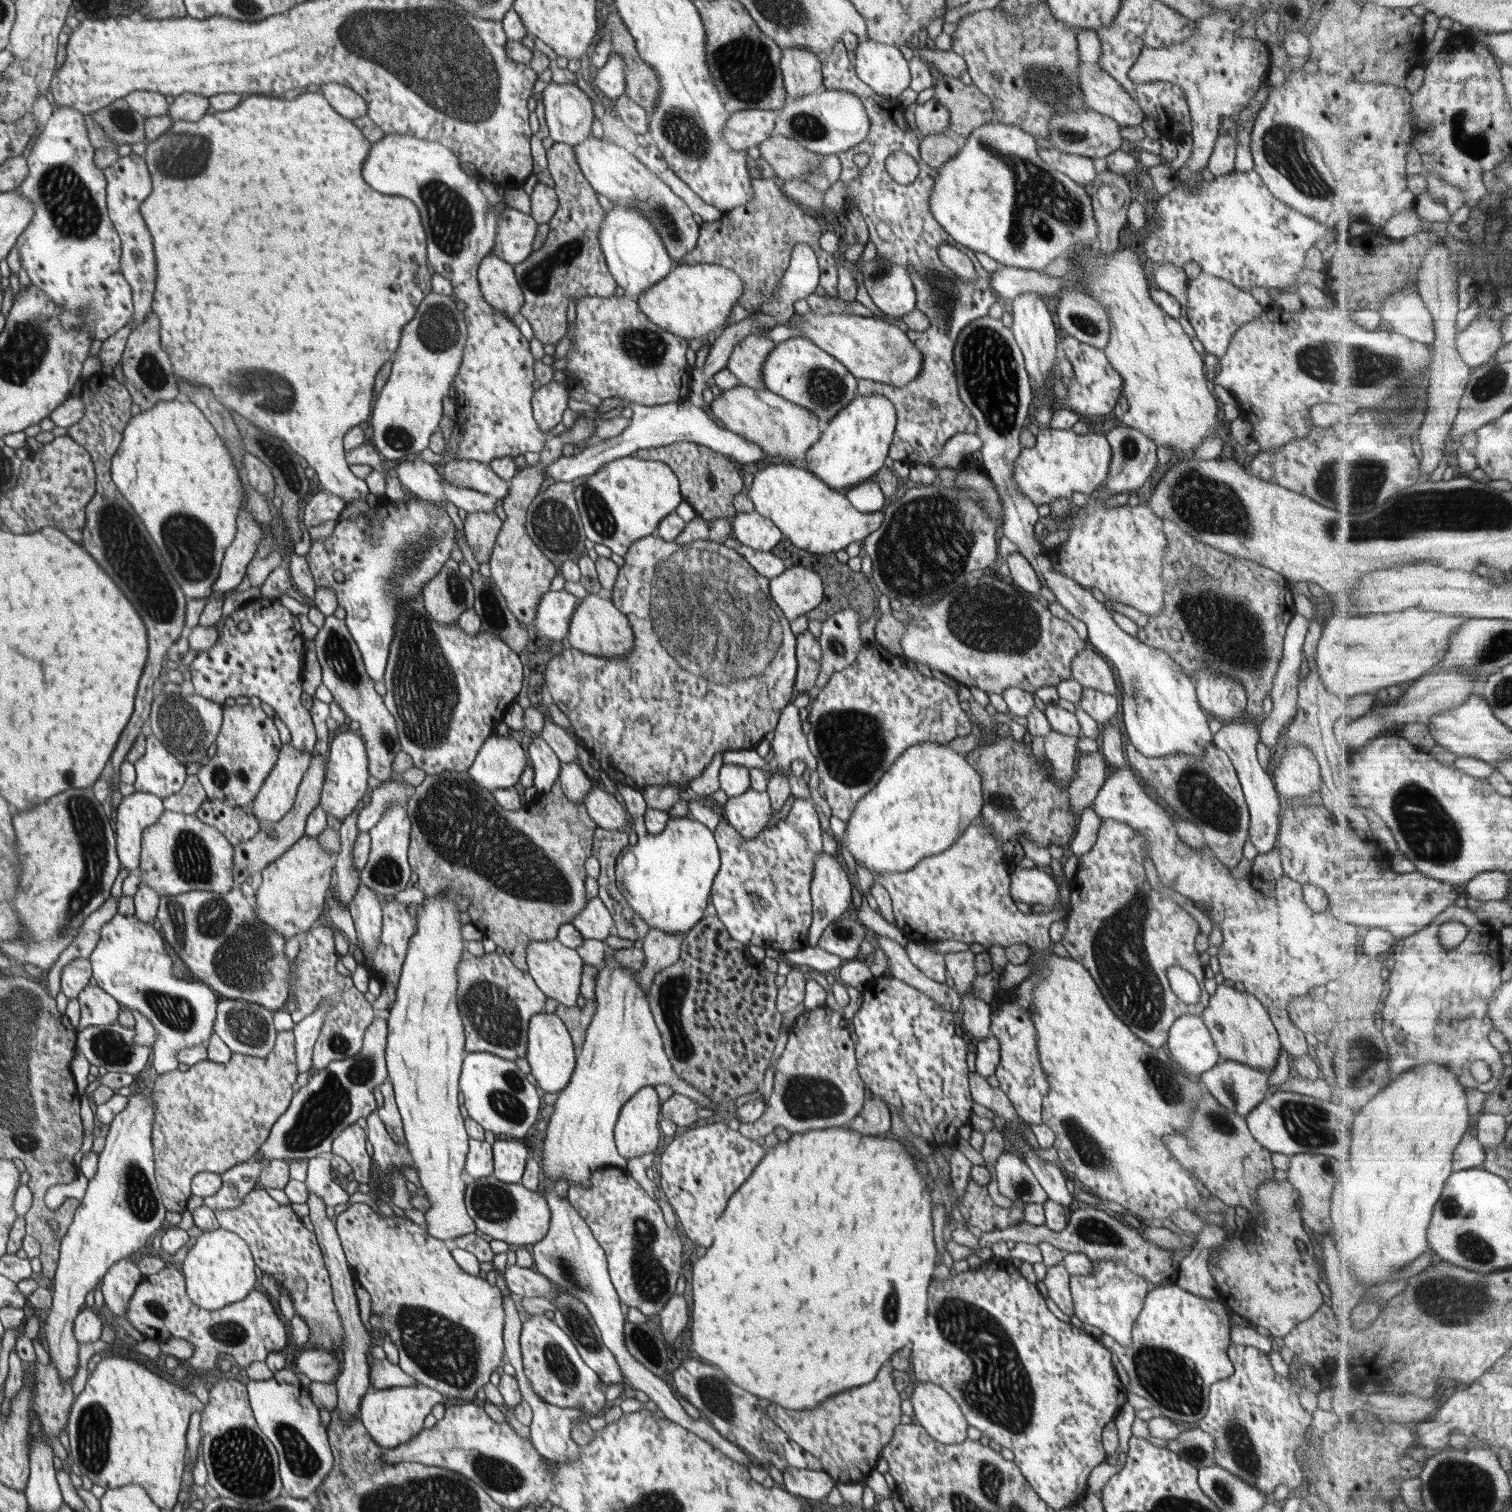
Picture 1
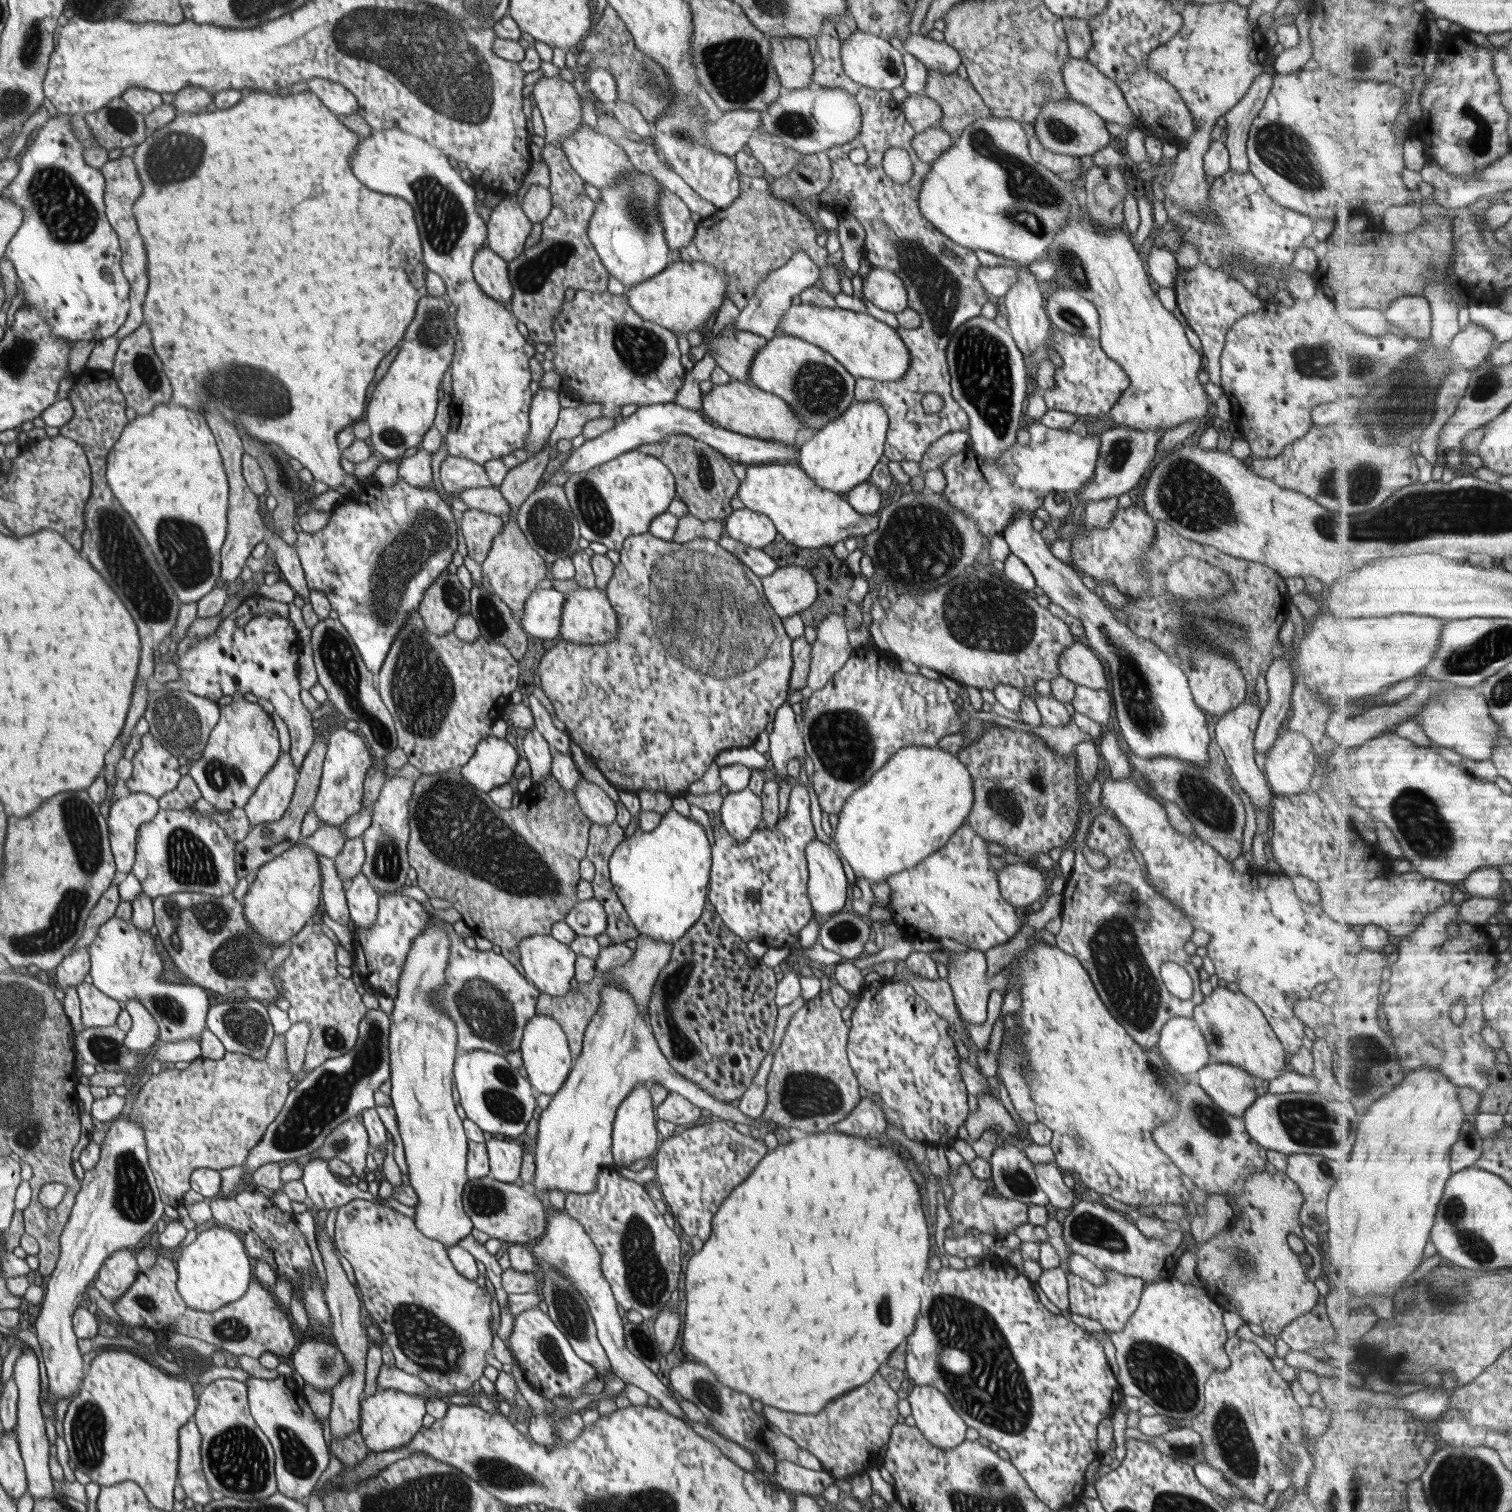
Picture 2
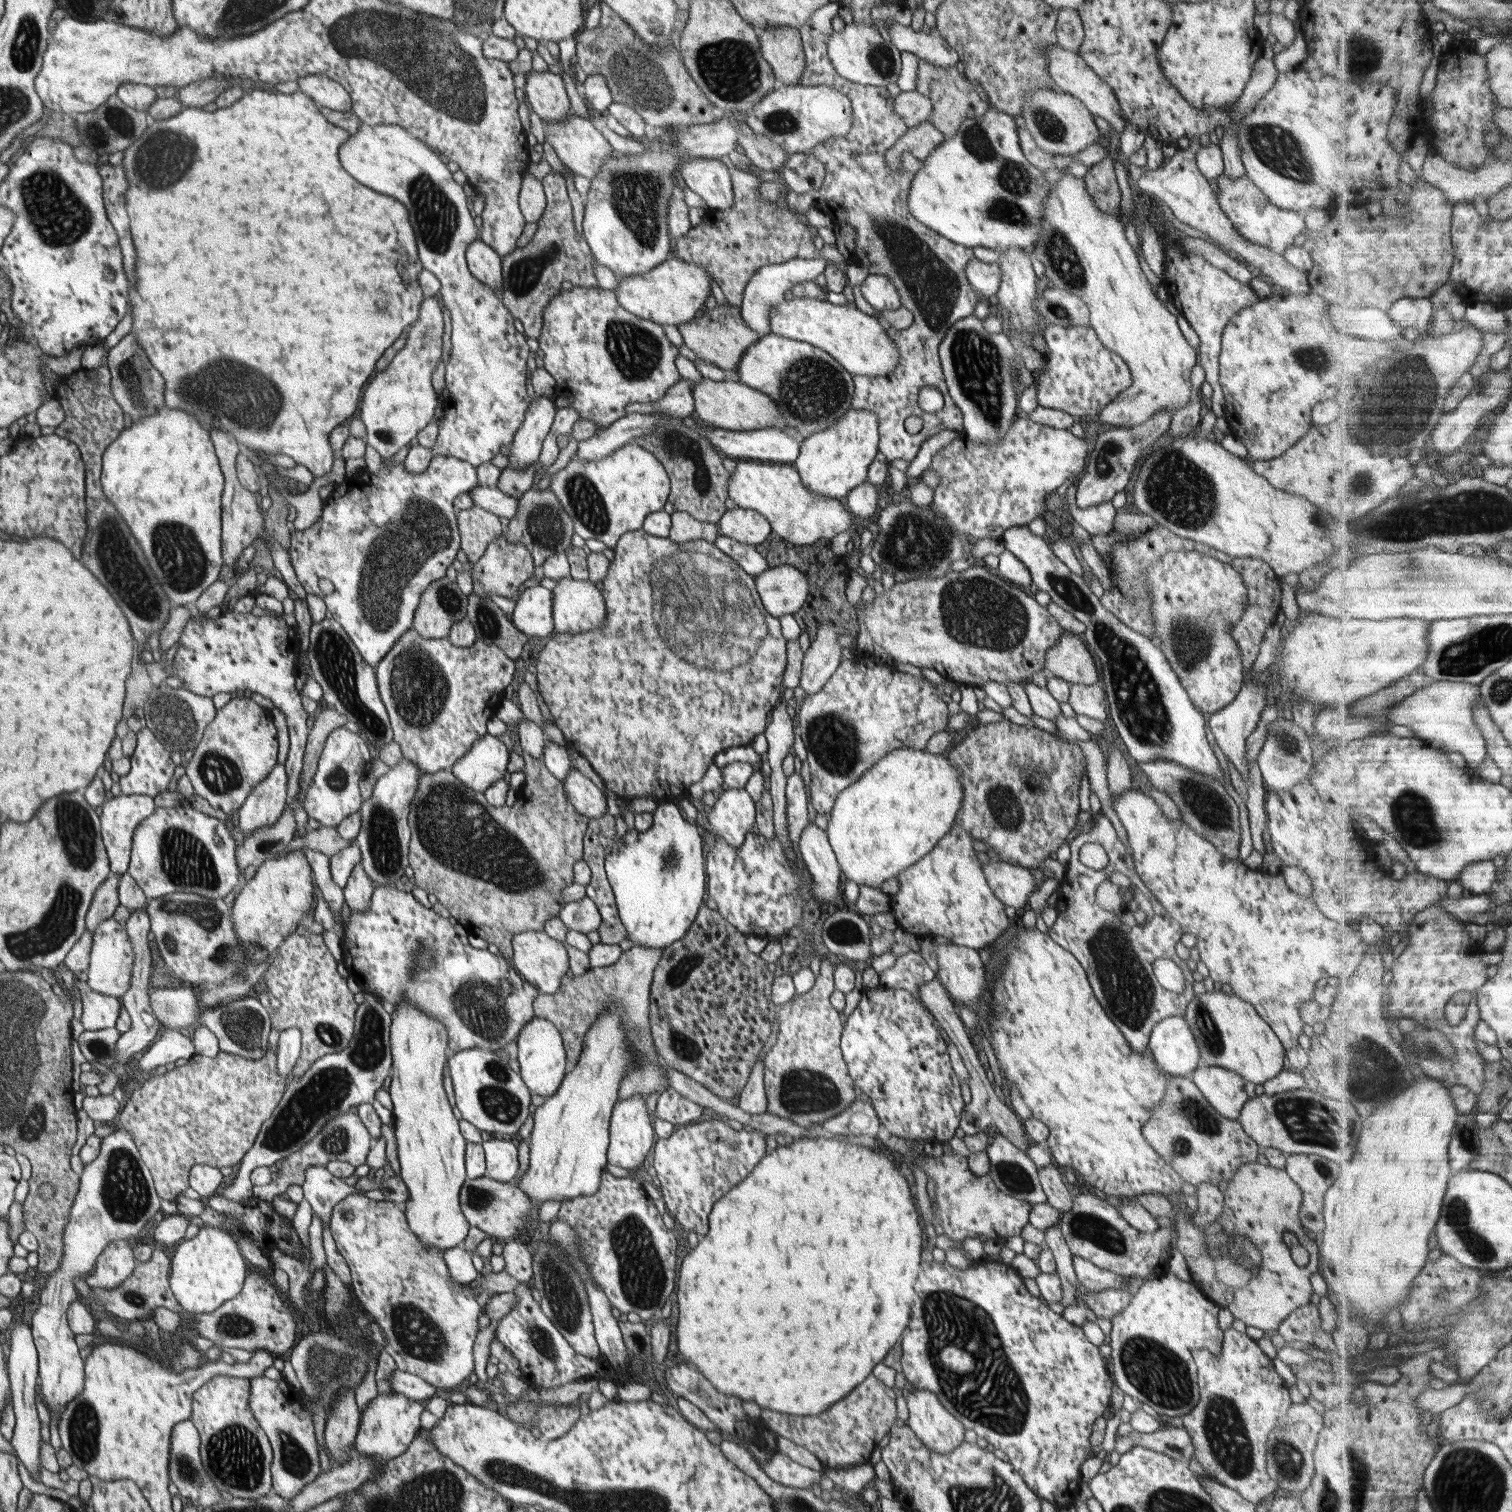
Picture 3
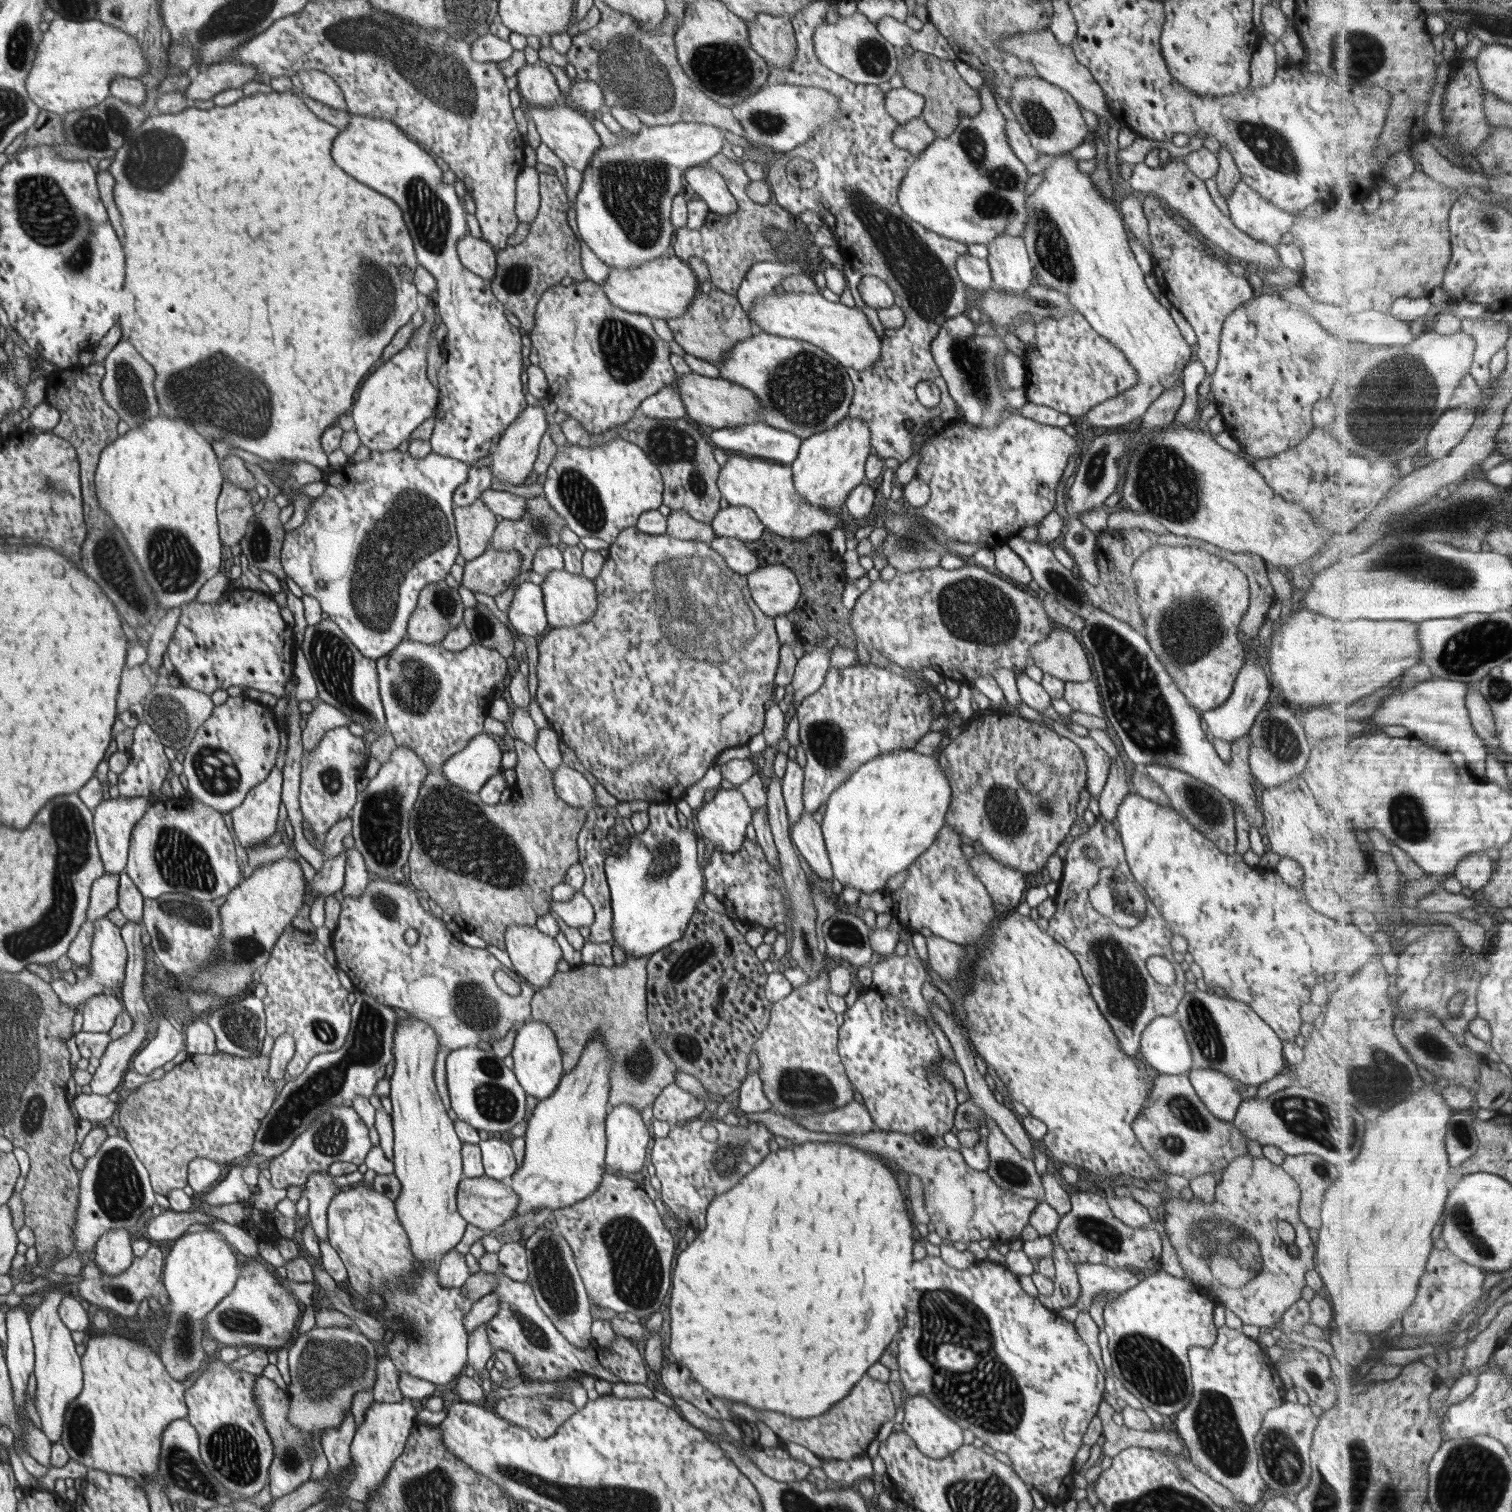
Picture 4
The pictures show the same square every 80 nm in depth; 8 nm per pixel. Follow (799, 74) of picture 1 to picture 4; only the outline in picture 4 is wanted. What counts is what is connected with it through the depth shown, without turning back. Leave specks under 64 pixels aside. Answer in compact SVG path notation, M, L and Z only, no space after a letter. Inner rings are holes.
M779 14L759 15L747 21L752 48L775 68L791 66L796 58L796 33L787 16Z

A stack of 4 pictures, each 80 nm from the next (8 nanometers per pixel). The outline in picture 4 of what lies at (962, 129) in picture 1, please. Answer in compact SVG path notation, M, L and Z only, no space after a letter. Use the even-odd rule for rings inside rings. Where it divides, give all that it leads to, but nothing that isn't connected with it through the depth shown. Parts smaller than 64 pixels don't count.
M899 48L897 58L897 73L903 76L904 87L925 98L921 118L932 128L937 137L944 139L950 136L963 117L974 118L983 109L979 92L973 90L962 79L952 60L942 60L921 51L908 57Z

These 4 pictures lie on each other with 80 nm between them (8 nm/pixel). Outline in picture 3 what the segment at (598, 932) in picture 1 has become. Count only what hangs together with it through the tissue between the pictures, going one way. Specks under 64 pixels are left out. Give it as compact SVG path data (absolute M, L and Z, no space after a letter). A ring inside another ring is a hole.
M587 896L582 900L564 904L558 918L567 928L584 934L594 932L600 927L600 912L596 908L596 903Z

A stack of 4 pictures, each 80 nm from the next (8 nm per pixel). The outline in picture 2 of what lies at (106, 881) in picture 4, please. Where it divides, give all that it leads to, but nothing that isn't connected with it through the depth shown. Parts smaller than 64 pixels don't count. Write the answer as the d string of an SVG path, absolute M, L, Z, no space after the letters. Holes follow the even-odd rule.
M112 884L107 891L100 897L99 903L93 911L90 912L89 919L86 921L83 936L75 944L72 951L88 946L96 938L100 926L115 916L117 907L120 905L119 886Z

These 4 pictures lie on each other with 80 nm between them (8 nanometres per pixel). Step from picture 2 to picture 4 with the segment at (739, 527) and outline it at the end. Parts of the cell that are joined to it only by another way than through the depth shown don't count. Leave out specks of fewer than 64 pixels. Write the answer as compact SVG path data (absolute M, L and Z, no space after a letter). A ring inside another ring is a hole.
M722 506L710 524L716 537L735 538L743 543L756 542L765 529L758 515L745 506Z

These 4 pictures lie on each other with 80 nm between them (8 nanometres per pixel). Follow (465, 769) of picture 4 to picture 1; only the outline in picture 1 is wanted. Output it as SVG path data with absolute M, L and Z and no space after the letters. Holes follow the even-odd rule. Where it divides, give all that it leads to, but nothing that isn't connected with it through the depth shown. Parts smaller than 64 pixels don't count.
M509 735L487 739L468 769L468 776L486 790L514 787L526 769L526 752L520 743Z

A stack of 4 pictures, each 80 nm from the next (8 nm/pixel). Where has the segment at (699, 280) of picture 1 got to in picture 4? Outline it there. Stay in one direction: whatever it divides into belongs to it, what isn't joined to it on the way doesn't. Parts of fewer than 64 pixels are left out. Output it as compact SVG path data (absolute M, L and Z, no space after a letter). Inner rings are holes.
M667 255L634 268L609 267L608 278L600 286L610 304L614 304L617 308L664 321L682 317L690 307L695 293L700 290L698 279L688 262Z

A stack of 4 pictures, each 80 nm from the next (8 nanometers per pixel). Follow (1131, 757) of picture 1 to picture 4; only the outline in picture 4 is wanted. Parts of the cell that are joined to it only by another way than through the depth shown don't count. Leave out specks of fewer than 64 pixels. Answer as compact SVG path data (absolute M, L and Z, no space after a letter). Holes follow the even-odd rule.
M1159 764L1145 765L1142 768L1148 777L1160 786L1176 813L1182 815L1196 830L1200 830L1200 833L1207 837L1222 853L1236 854L1235 810L1234 806L1230 806L1230 800L1226 796L1222 796L1208 784L1192 778L1190 774L1174 768L1166 768Z

